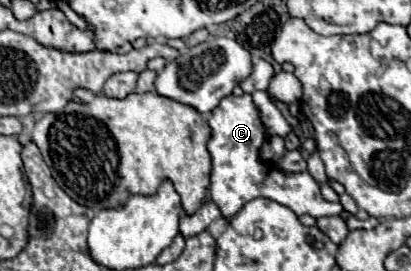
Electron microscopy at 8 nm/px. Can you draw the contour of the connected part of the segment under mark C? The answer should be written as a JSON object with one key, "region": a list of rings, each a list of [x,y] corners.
{"region":[[[227,95],[209,115],[209,127],[211,127],[211,139],[209,139],[209,153],[215,167],[215,173],[211,173],[211,187],[209,195],[213,203],[217,203],[221,215],[225,219],[233,219],[237,211],[245,203],[257,197],[271,199],[275,203],[281,203],[295,211],[299,217],[309,213],[311,217],[327,217],[327,215],[341,215],[343,207],[341,203],[325,201],[321,195],[321,185],[309,175],[309,171],[285,175],[281,169],[277,169],[275,163],[265,163],[259,155],[259,149],[263,145],[265,127],[259,115],[259,109],[255,107],[251,95]]]}

